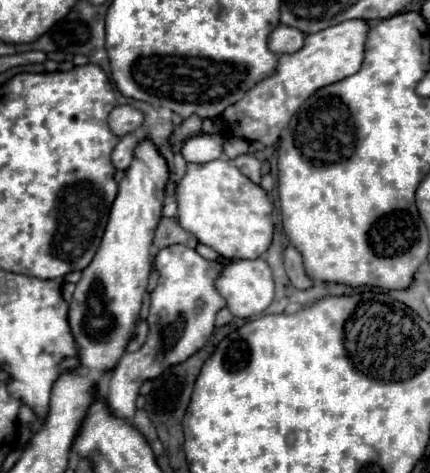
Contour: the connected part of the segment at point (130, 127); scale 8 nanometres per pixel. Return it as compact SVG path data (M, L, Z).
M116 106L110 114L108 114L108 126L116 136L126 136L130 132L136 132L142 124L142 114L132 108L132 106Z

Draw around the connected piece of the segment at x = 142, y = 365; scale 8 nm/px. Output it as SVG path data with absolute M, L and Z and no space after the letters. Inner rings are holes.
M176 244L158 252L154 260L154 268L158 272L158 286L150 294L150 314L148 322L148 338L144 346L136 352L126 352L112 370L112 380L108 386L106 402L110 410L126 420L134 418L136 398L142 382L160 376L174 364L188 360L196 354L214 332L214 318L220 308L226 306L224 298L218 294L214 282L222 272L220 262L204 260L196 250Z

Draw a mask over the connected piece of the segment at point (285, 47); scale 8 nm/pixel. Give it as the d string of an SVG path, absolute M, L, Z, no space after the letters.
M278 26L268 40L268 48L274 54L294 54L296 50L300 50L304 46L304 34L300 34L300 30L292 28L292 26Z

